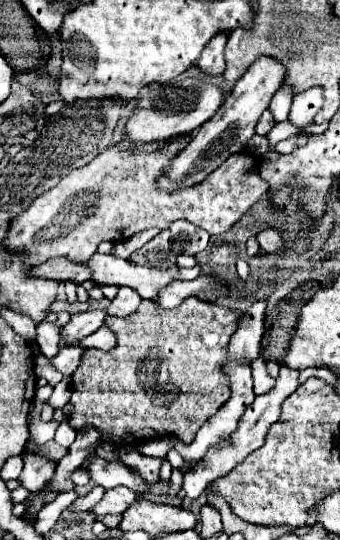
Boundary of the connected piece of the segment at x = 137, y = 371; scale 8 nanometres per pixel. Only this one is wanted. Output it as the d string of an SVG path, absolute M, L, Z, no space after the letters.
M186 298L186 302L182 302L178 308L172 308L172 310L164 310L160 308L156 302L152 300L142 300L140 308L126 316L126 318L106 318L104 326L110 328L116 336L116 346L108 352L104 350L96 350L96 348L90 348L86 350L86 354L82 356L82 362L78 366L78 370L72 374L72 398L70 398L70 404L74 406L74 414L70 418L70 426L80 430L84 426L94 426L100 430L102 434L102 440L104 442L118 442L122 438L122 434L130 432L130 434L136 434L138 442L146 442L146 440L152 440L152 438L160 438L160 436L168 436L168 434L176 434L184 444L190 444L194 440L194 434L198 432L198 428L210 418L216 414L216 410L230 398L230 378L226 378L226 374L222 374L222 366L226 364L226 348L230 344L230 338L234 334L234 330L238 328L238 322L242 320L242 314L240 310L236 308L226 308L226 306L218 306L218 304L210 304L210 302L204 302L200 298Z

